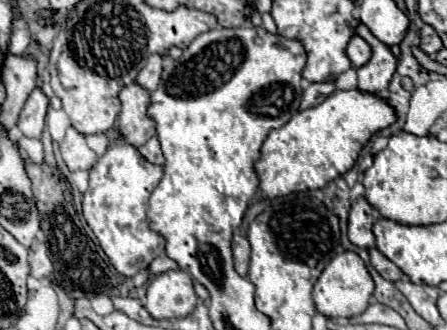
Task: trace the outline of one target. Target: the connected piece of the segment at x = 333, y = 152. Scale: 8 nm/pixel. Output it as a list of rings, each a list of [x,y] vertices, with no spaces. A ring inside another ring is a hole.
[[[359,89],[337,91],[337,93],[329,95],[321,105],[295,113],[287,125],[271,131],[267,141],[261,147],[261,157],[255,163],[261,199],[277,199],[277,197],[287,197],[291,193],[323,189],[329,181],[337,179],[339,175],[343,175],[345,171],[349,171],[355,165],[355,159],[357,159],[361,147],[369,141],[369,137],[373,133],[389,127],[393,121],[395,121],[393,109],[383,99],[369,95],[369,93],[361,93]]]

